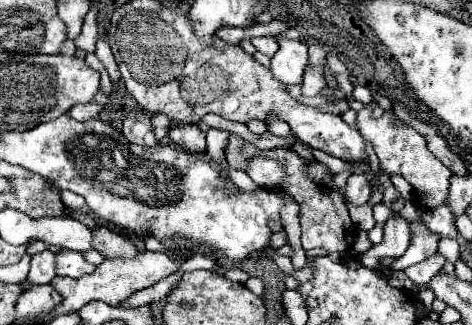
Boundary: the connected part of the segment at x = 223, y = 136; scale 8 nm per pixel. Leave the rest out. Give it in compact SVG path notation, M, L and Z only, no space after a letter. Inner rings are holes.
M209 129L207 131L207 151L211 155L211 159L215 163L225 163L227 157L225 157L225 149L229 145L229 131L223 131L223 129Z

